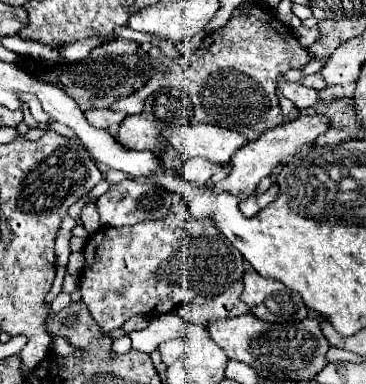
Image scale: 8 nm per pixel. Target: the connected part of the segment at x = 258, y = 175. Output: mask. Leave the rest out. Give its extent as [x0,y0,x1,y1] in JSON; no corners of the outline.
[212,115,328,199]

